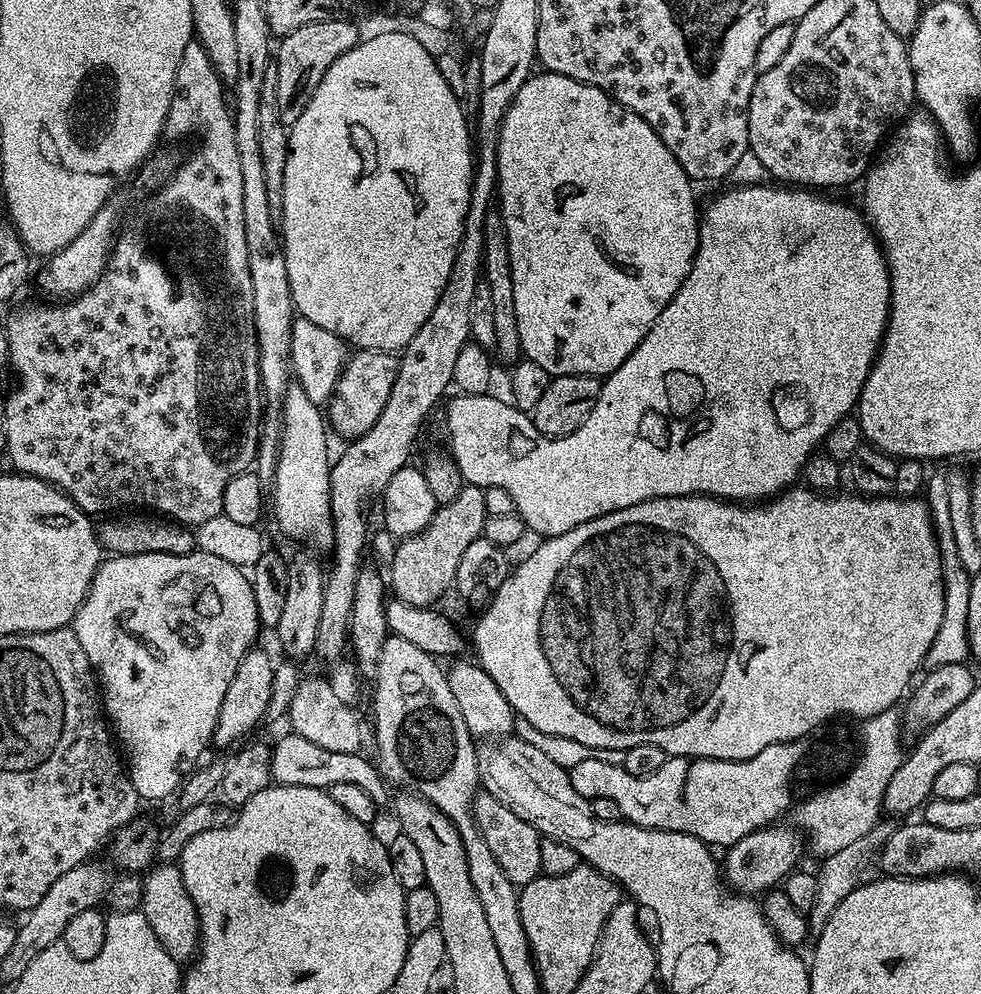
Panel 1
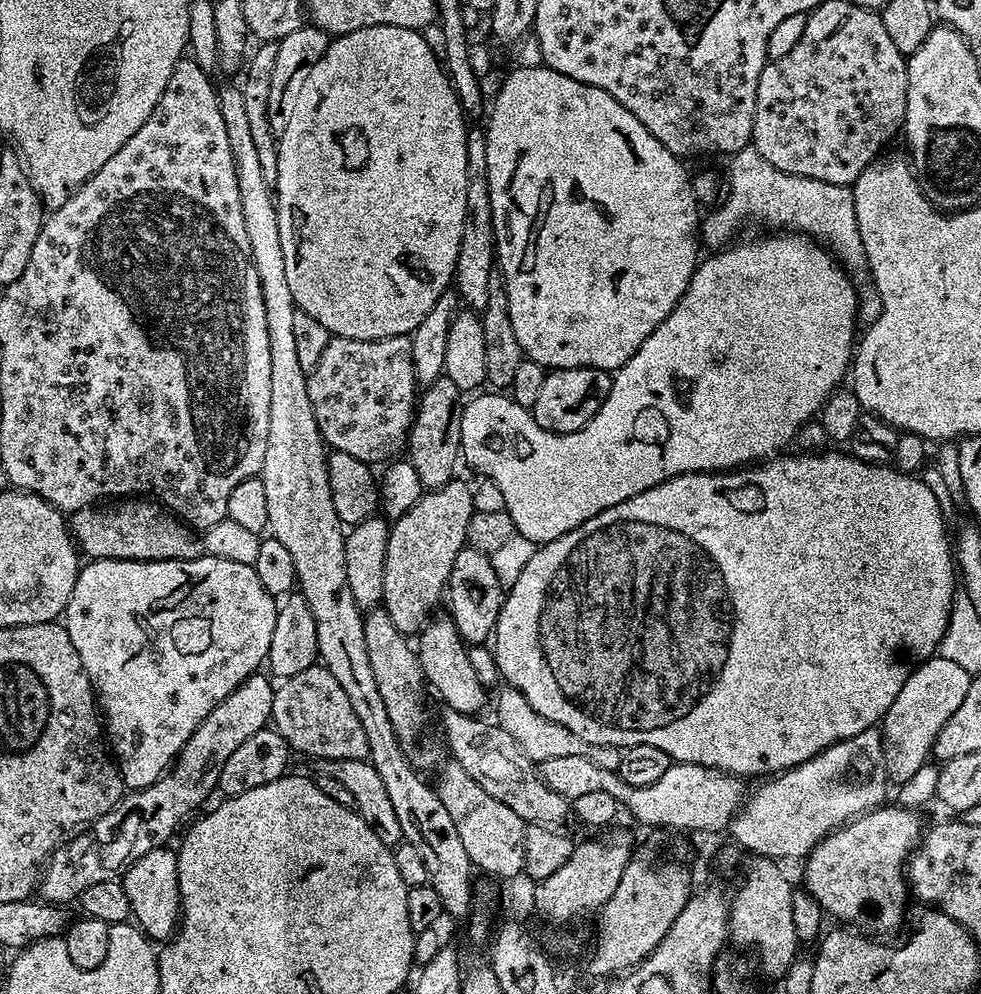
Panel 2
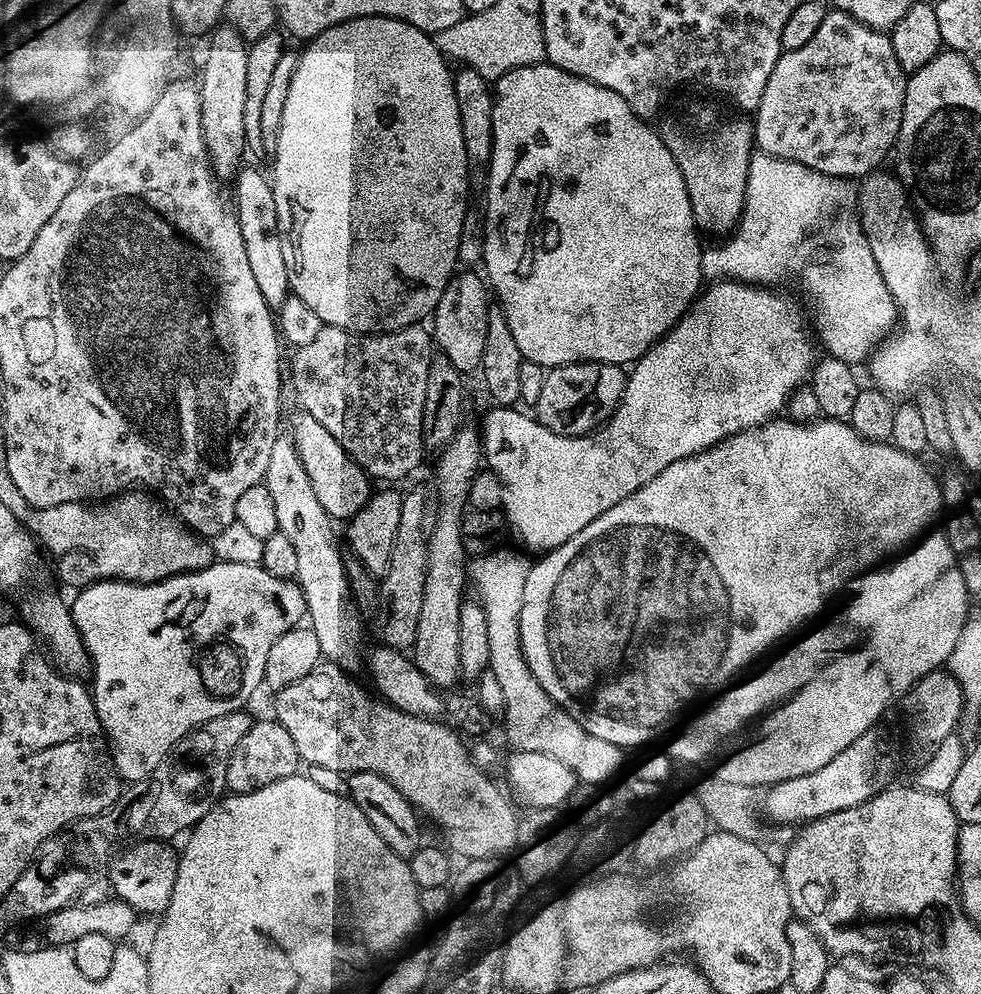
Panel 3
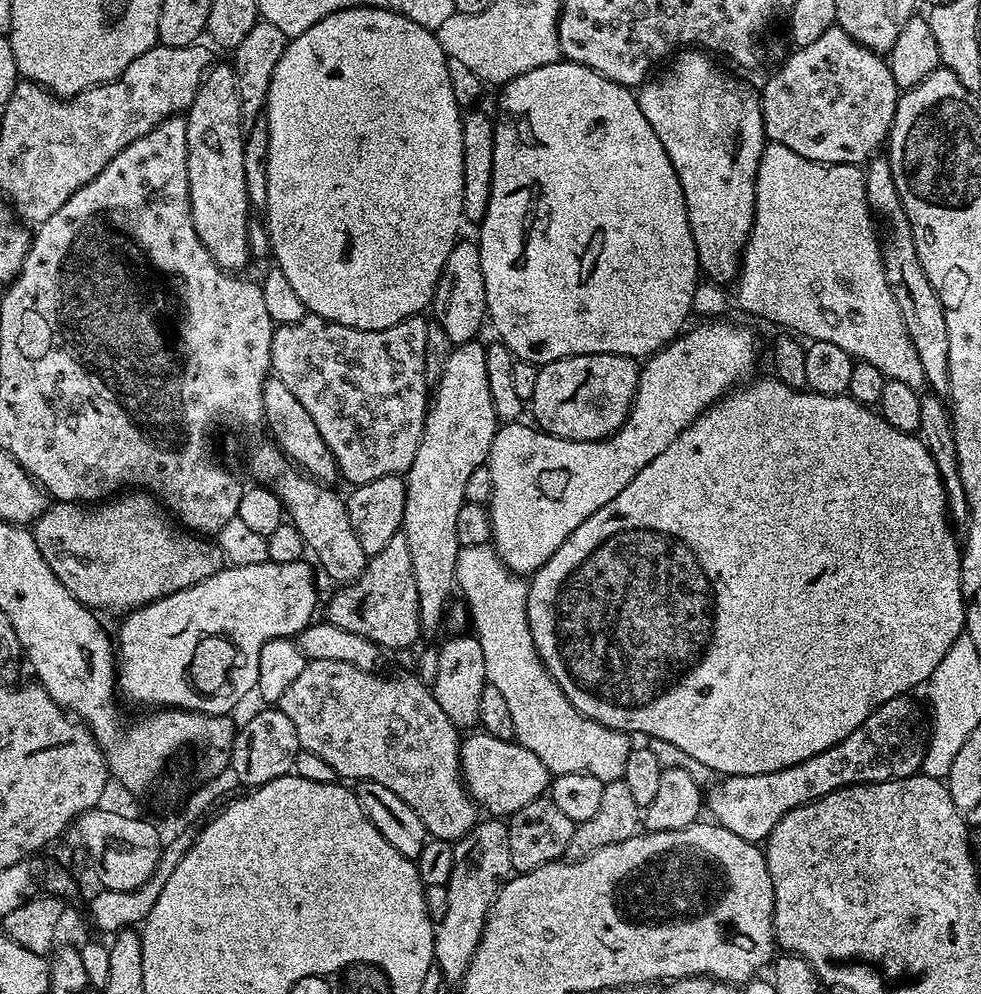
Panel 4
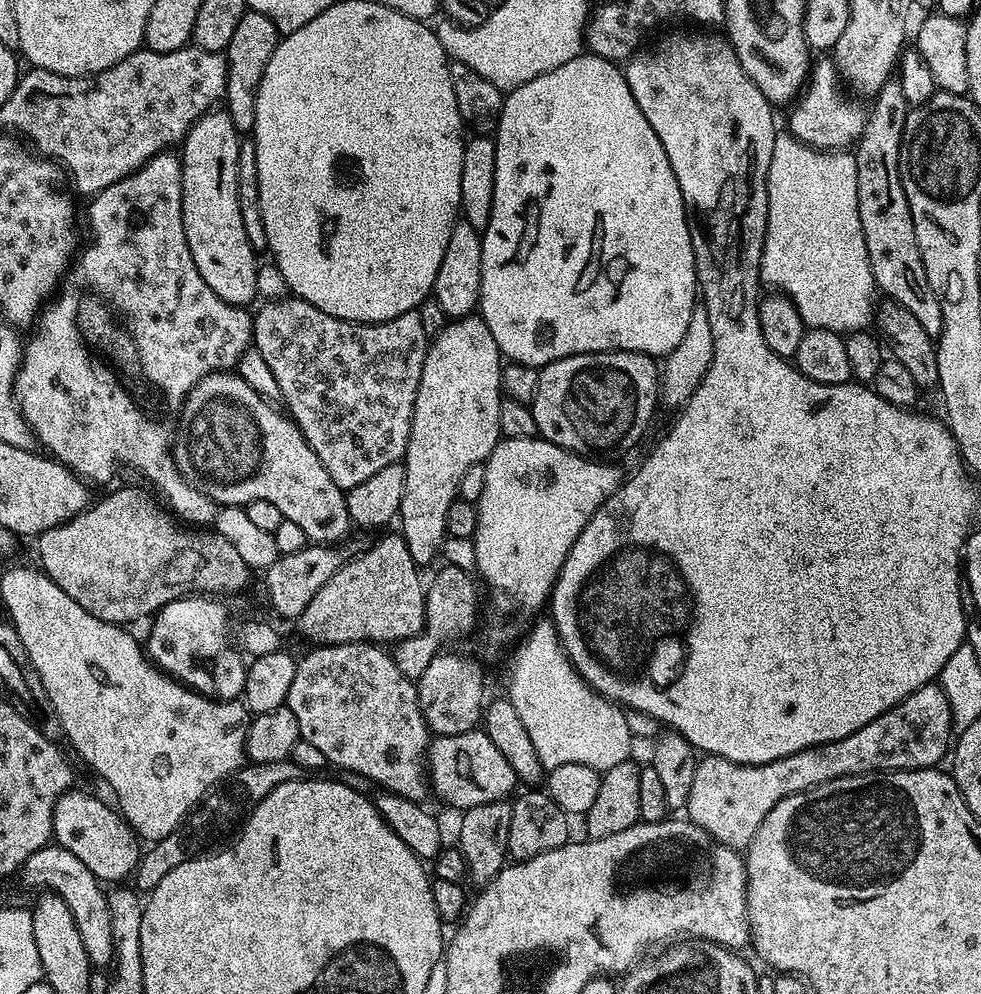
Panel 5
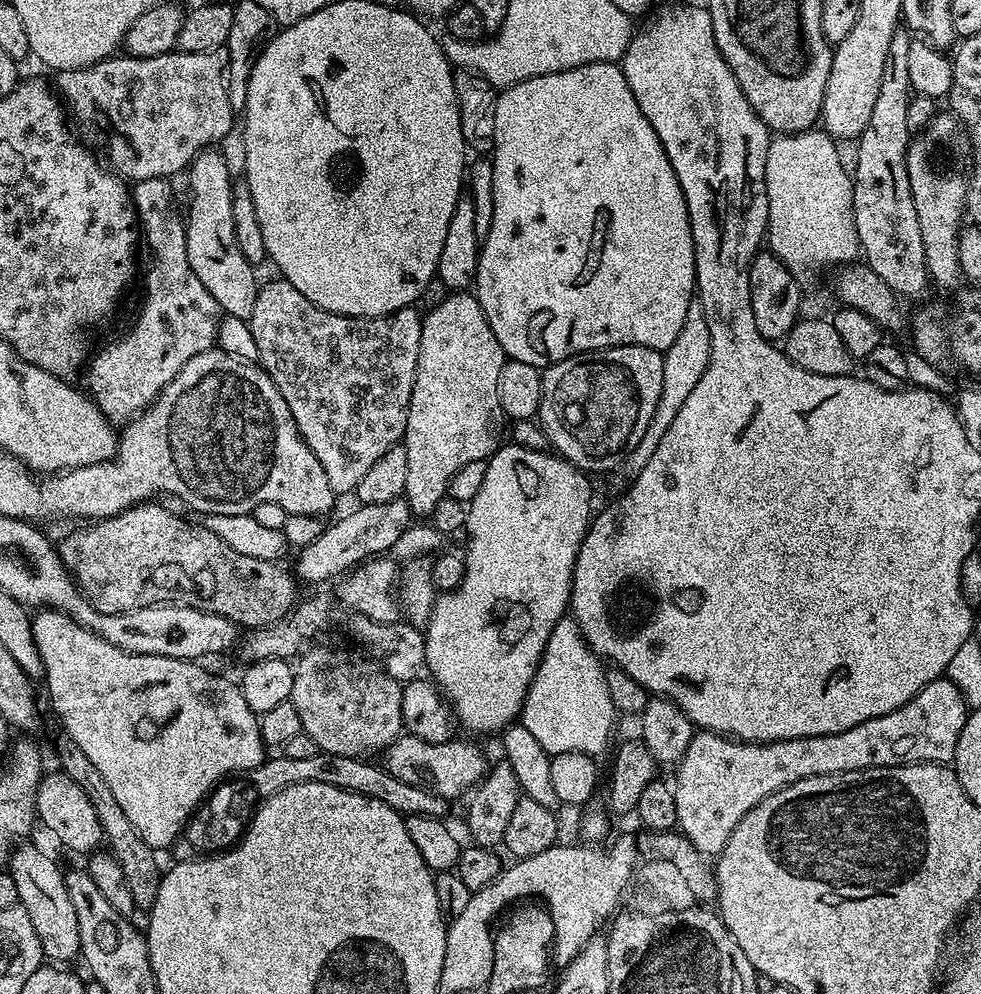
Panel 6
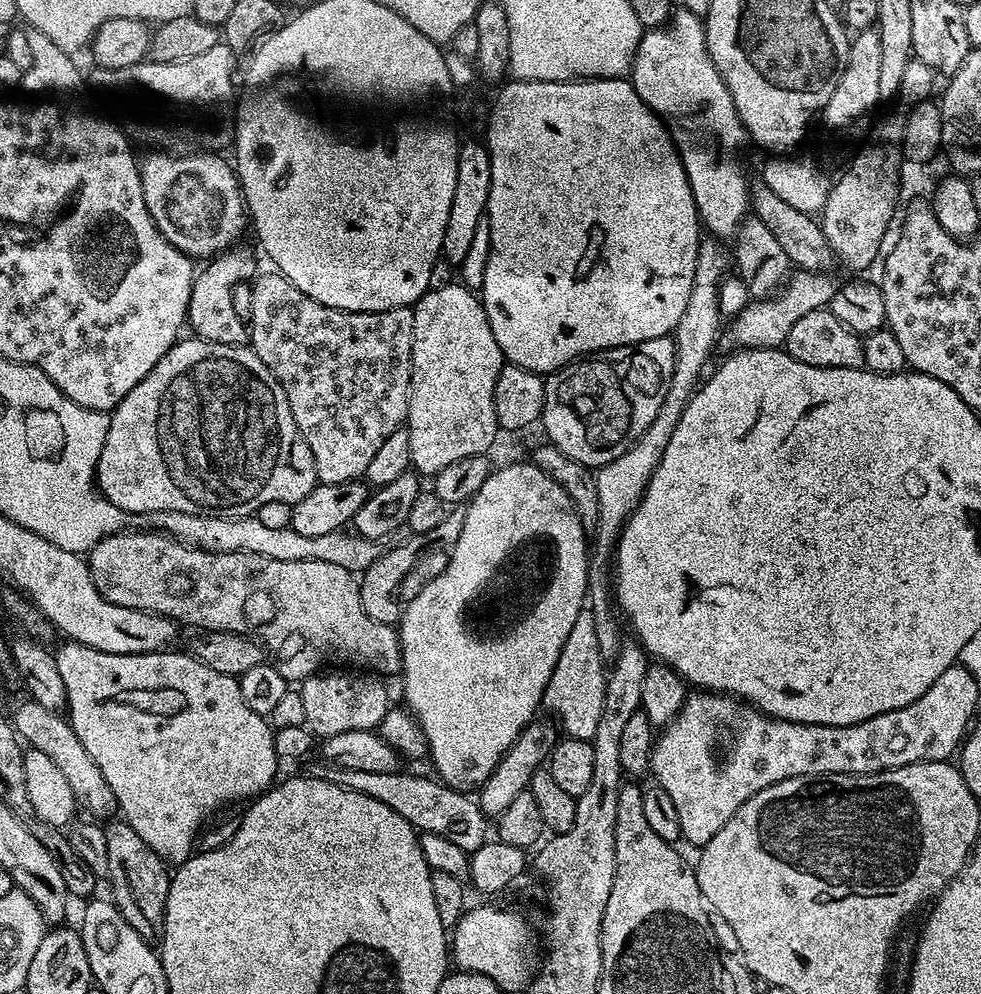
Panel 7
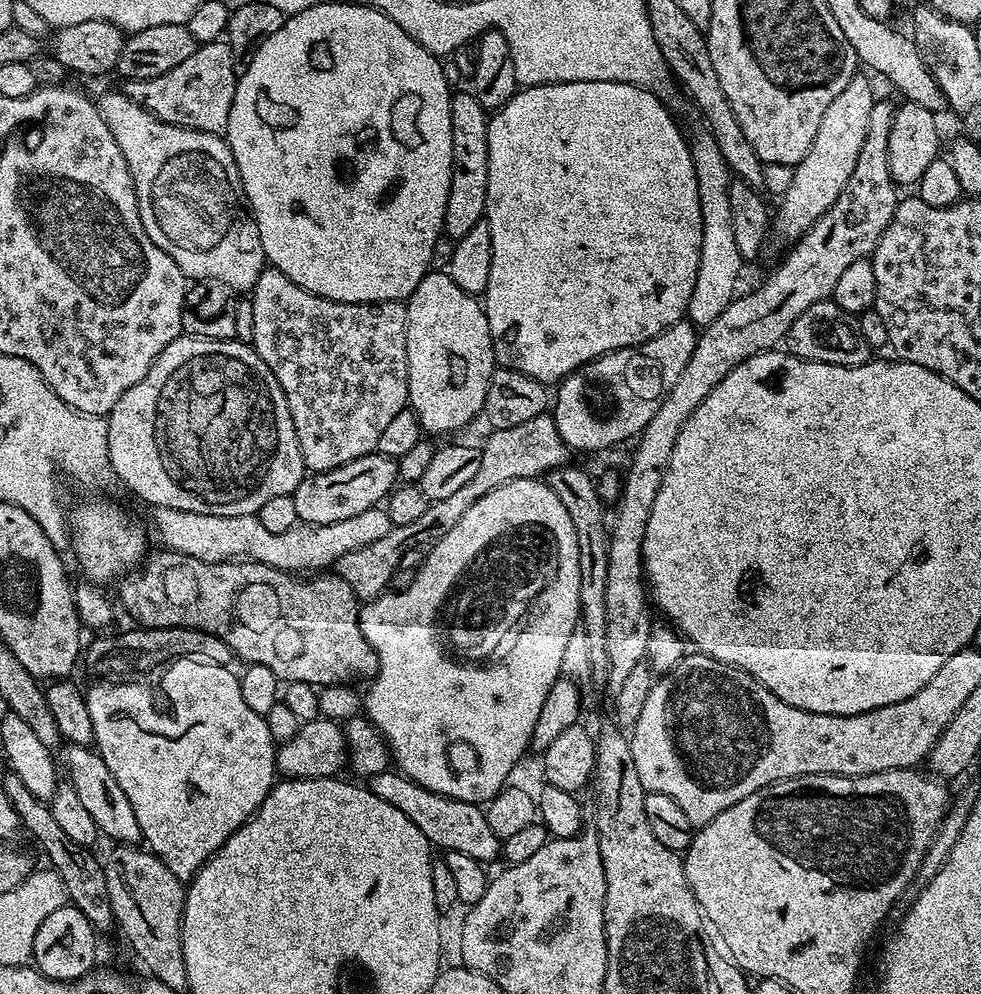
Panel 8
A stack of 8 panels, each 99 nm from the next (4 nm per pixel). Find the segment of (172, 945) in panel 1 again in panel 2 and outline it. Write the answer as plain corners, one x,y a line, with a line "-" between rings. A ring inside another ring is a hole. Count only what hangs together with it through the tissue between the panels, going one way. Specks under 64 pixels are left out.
171,847
155,848
150,854
133,860
122,877
126,898
130,898
131,919
141,932
153,942
167,942
172,939
180,923
180,887
178,886
178,862

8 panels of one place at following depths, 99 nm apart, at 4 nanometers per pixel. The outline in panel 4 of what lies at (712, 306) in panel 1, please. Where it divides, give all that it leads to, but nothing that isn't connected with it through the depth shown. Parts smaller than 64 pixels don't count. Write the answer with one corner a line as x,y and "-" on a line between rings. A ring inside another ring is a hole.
716,319
700,322
697,328
689,327
643,361
636,397
626,422
607,440
563,440
525,422
504,422
497,427
487,462
490,478
494,481
492,499
487,505
492,519
490,543
511,572
537,572
548,561
550,554
554,554
554,550
558,550
558,546
562,546
562,542
566,542
566,538
570,538
570,534
574,534
574,530
590,518
590,514
602,510
610,498
618,498
618,494
630,486
634,474
638,474
642,466
654,462
654,458
658,458
658,454
662,454
662,450
666,450
666,446
670,446
670,442
674,442
686,426
696,421
705,408
712,407
721,396
753,375
752,367
756,364
755,334
744,324

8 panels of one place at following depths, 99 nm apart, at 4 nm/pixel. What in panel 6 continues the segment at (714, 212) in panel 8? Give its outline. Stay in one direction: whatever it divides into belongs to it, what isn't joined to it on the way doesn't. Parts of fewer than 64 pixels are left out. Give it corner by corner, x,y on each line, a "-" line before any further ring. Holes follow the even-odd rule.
693,298
690,302
686,310
686,322
682,322
682,330
678,330
678,338
674,338
674,346
670,346
662,355
664,358
662,394
658,398
658,406
654,406
654,418
650,418
650,426
646,426
646,434
638,438
638,446
630,450
630,454
623,462
622,471
628,475
628,478
637,476
642,466
650,462
654,450
658,450
658,442
662,442
666,430
670,430
678,410
682,410
686,398
694,391
694,386
698,386
702,374
706,374
706,366
710,362
710,330
706,326
706,314
702,310
699,299

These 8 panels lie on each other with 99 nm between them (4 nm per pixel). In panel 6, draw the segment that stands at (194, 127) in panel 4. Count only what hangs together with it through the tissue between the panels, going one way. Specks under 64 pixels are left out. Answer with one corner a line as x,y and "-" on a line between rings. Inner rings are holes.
205,149
192,160
188,167
190,174
190,206
188,216
186,212
185,232
187,234
187,262
191,270
198,276
209,291
211,296
217,300
221,311
227,315
236,317
239,320
247,321
250,314
254,312
254,305
257,302
257,290
259,279
256,280
255,267
242,254
237,244
237,236
234,234
234,216
231,213
232,196
232,174
228,168
225,158
217,149

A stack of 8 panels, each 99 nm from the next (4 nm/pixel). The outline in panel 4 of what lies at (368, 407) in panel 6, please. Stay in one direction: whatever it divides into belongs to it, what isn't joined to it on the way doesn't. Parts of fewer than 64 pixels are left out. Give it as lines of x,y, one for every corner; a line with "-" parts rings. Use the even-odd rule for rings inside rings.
305,314
298,322
281,324
273,327
272,341
270,342
271,371
290,389
290,394
298,402
302,402
310,418
314,418
314,426
318,426
318,434
322,434
322,442
330,446
330,454
334,454
336,466
341,477
349,480
349,485
355,486
374,482
374,478
383,476
399,476
407,473
414,462
414,454
418,454
418,442
422,438
424,416
428,413
430,403
430,381
426,374
426,326
429,321
423,315
411,316
386,330
358,330
350,326
342,326
338,322
330,322
321,316

